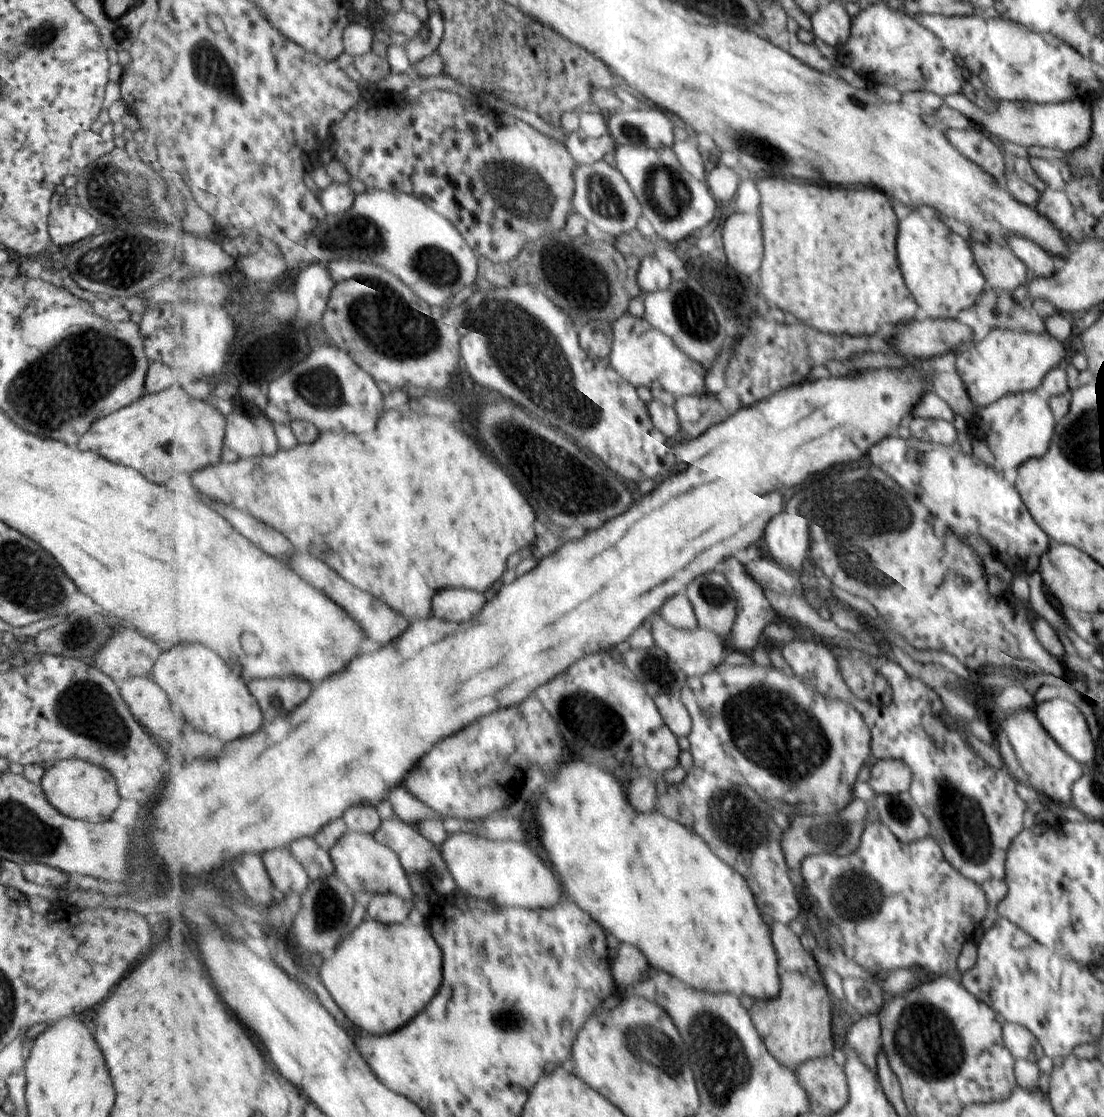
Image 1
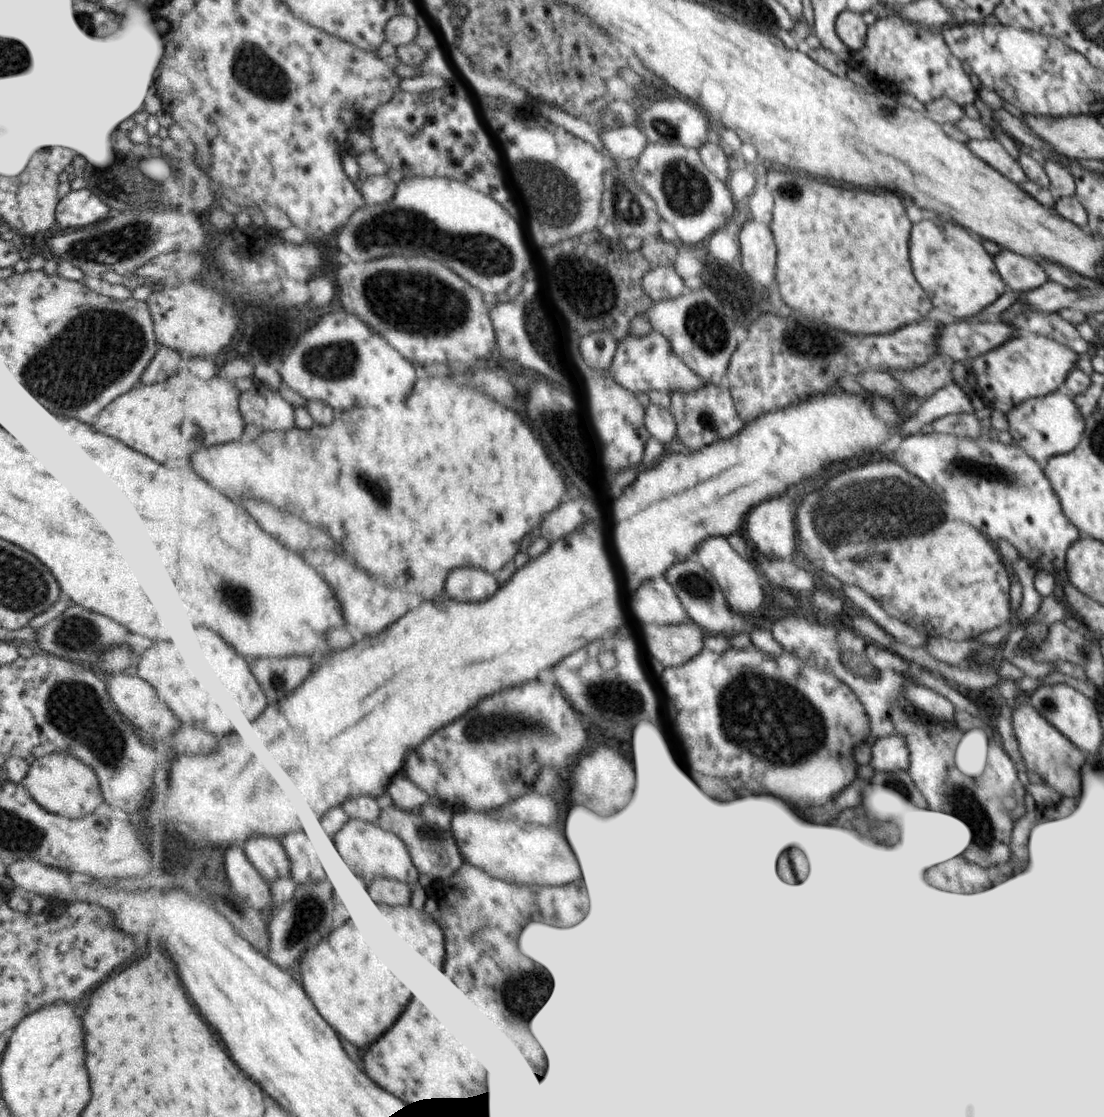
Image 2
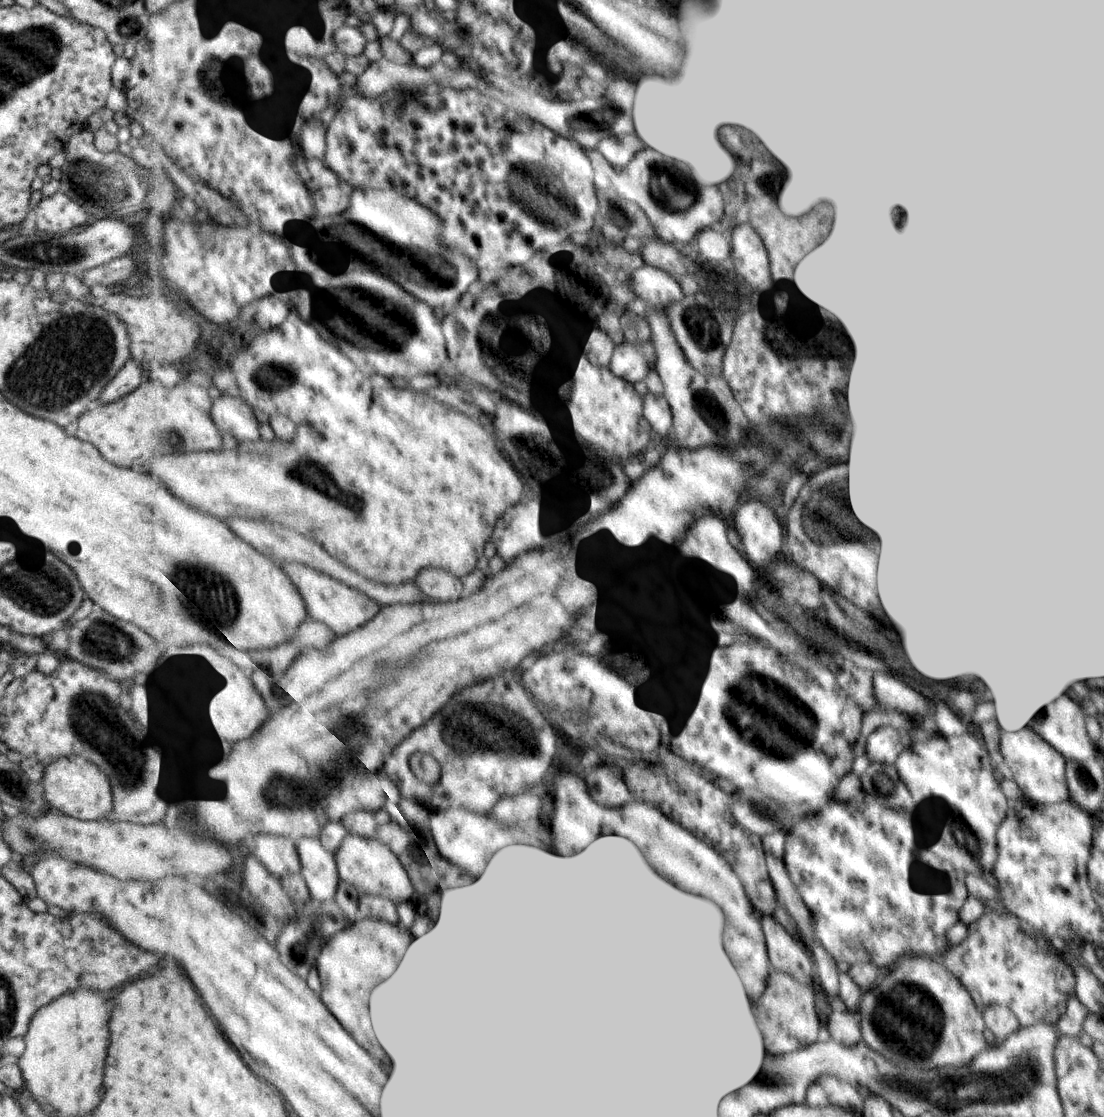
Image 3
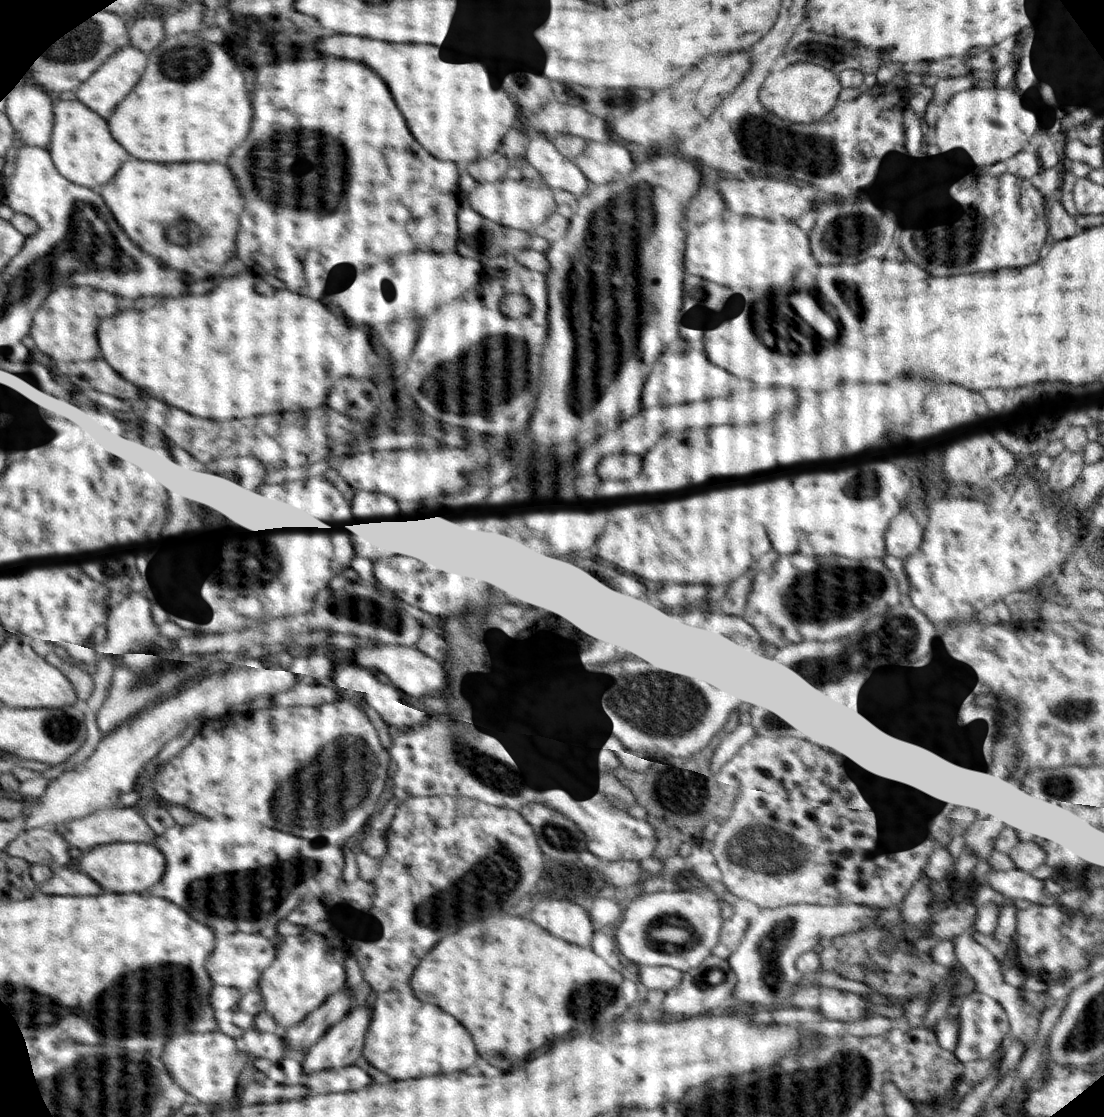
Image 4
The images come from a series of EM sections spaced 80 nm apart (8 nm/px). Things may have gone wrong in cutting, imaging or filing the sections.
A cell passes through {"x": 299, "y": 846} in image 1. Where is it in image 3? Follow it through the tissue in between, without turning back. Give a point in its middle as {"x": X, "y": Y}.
{"x": 320, "y": 870}

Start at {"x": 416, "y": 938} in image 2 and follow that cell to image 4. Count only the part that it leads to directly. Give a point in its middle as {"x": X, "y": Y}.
{"x": 457, "y": 110}

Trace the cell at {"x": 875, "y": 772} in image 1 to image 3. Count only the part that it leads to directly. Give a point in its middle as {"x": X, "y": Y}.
{"x": 884, "y": 747}

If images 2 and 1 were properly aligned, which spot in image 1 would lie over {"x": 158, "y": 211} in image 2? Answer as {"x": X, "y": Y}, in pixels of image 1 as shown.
{"x": 149, "y": 231}

